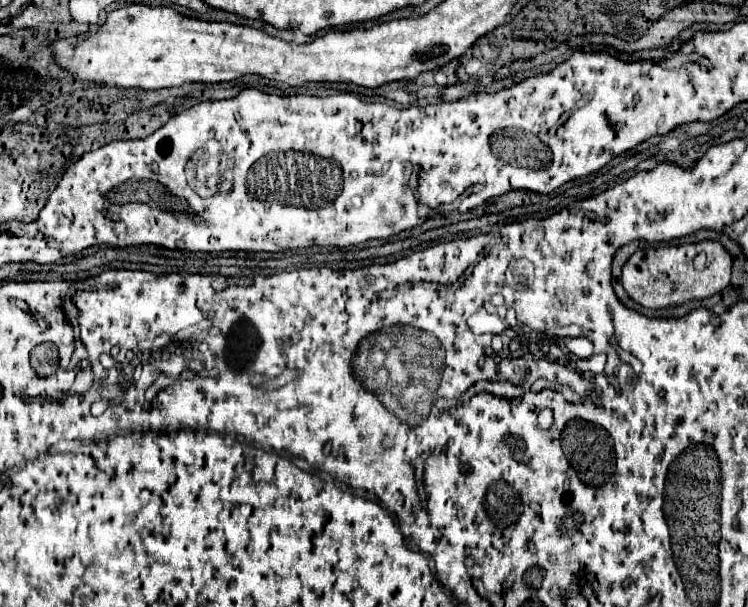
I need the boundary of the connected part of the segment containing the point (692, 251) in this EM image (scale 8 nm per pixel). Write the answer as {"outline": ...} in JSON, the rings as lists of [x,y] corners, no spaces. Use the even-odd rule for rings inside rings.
{"outline":[[[701,241],[701,243],[691,243],[691,245],[681,245],[681,247],[649,247],[649,249],[639,249],[637,253],[631,255],[631,259],[623,267],[623,287],[627,295],[651,309],[661,309],[661,307],[671,307],[671,305],[683,305],[687,301],[699,301],[707,299],[721,289],[729,285],[731,279],[731,255],[719,245],[717,241]],[[697,253],[705,253],[707,263],[703,269],[695,269],[693,259]]]}

